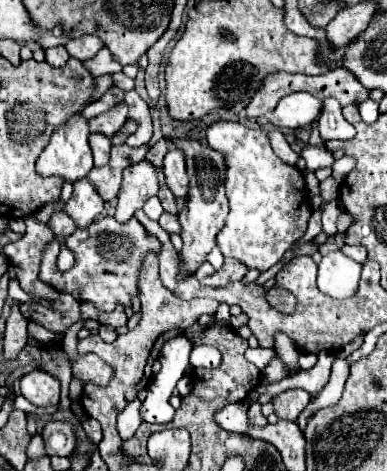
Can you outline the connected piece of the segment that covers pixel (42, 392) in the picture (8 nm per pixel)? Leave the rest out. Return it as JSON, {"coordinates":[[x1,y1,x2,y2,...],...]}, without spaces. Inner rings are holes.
{"coordinates":[[34,369,20,379,20,391,32,405,38,407,58,405,60,401,60,381,40,369]]}

